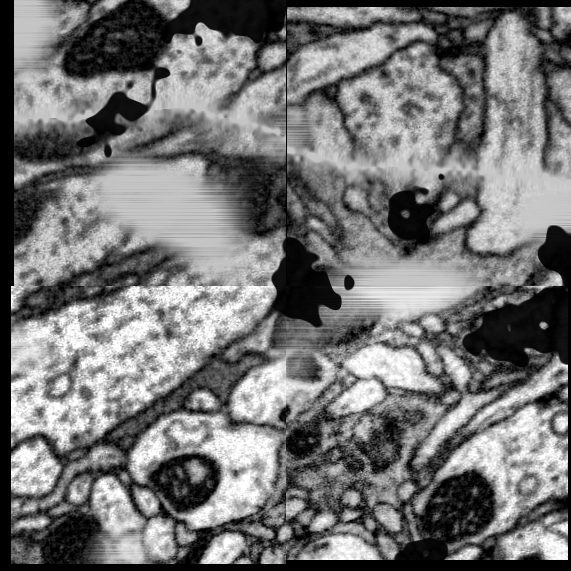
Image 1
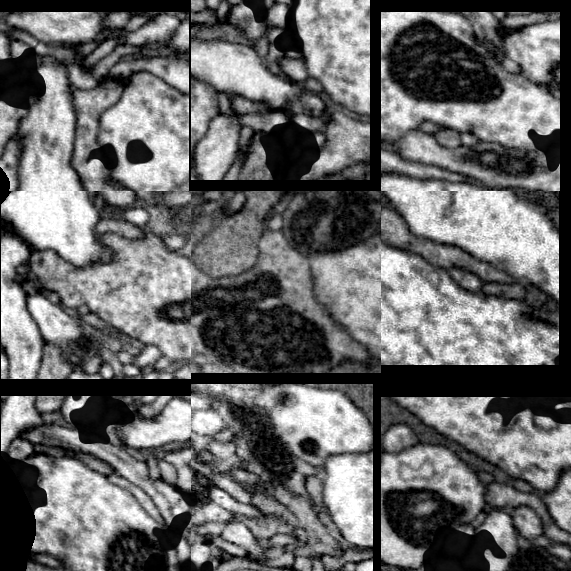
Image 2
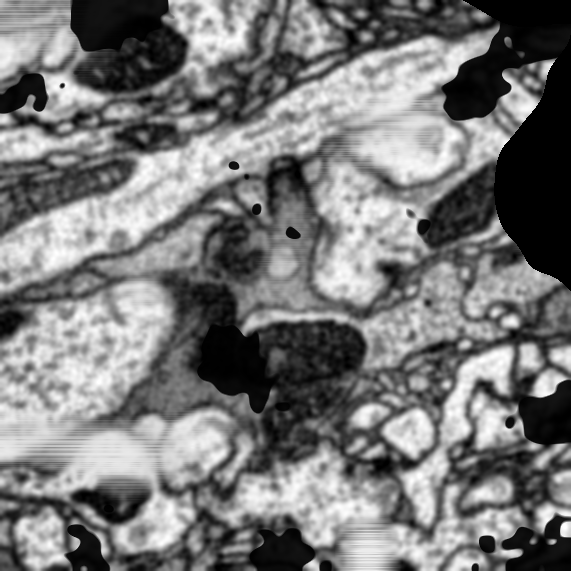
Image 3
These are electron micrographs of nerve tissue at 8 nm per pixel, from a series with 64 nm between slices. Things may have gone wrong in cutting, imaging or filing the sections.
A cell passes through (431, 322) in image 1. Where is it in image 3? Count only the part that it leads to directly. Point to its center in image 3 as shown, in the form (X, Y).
(419, 384)

